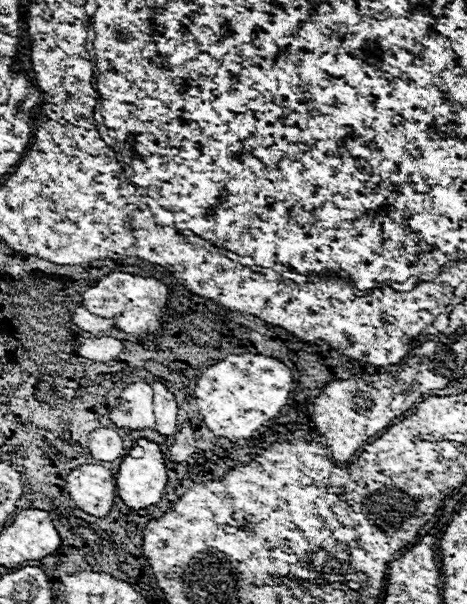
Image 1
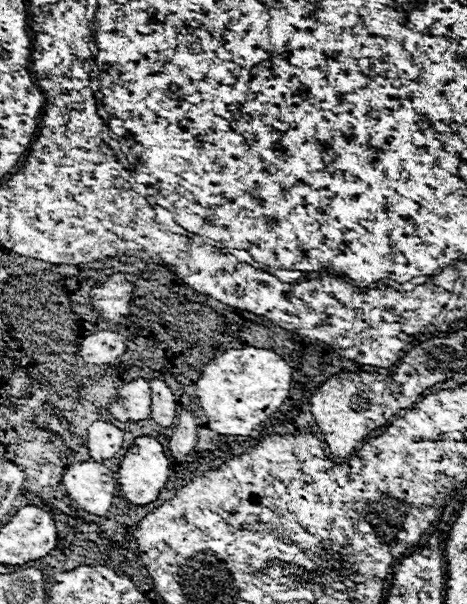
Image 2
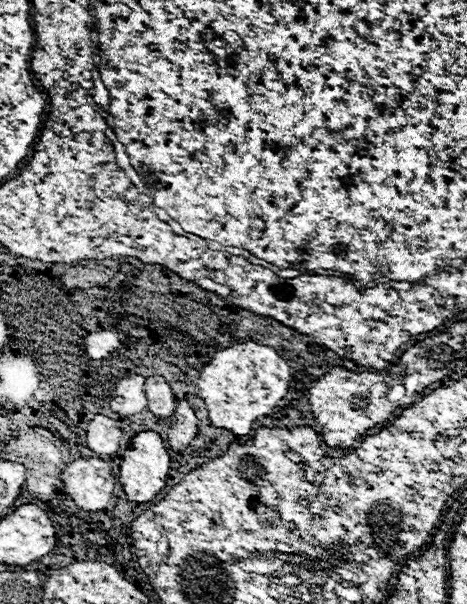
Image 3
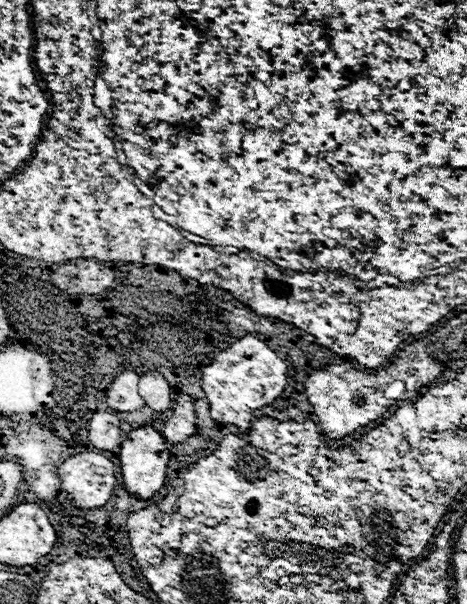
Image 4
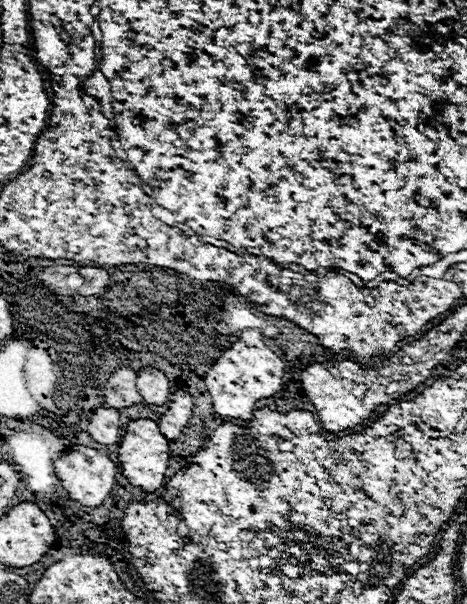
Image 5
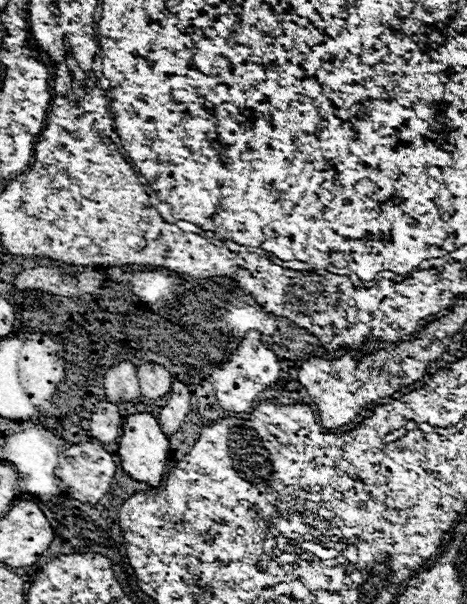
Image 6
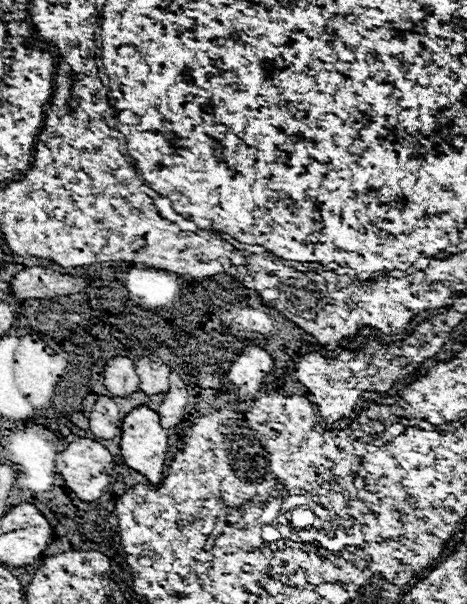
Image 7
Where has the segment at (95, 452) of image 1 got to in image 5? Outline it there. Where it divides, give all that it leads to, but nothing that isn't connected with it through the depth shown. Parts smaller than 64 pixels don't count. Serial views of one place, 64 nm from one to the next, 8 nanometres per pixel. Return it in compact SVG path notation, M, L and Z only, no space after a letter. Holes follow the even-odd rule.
M98 408L94 410L90 424L88 424L88 432L92 436L92 440L96 440L102 446L112 446L112 444L120 444L122 440L122 430L120 430L120 412L114 408Z

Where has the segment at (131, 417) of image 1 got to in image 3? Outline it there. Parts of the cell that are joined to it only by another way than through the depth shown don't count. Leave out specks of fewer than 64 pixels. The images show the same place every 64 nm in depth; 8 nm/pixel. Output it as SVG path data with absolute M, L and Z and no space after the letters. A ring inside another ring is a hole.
M130 374L122 378L112 392L110 408L120 416L134 416L148 410L148 398L144 394L146 378L138 374Z

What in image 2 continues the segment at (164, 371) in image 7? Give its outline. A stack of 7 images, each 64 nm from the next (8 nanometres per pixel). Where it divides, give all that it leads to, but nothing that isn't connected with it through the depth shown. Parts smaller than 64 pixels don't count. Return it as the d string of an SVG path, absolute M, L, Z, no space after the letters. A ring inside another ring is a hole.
M158 378L150 380L150 388L152 388L152 418L162 428L172 428L176 422L176 410L178 410L172 390L164 380L158 380Z

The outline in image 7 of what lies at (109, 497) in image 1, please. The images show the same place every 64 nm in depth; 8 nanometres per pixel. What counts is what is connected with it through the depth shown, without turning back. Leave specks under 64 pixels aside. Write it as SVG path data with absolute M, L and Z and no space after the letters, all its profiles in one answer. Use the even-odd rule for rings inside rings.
M80 438L80 440L72 442L64 452L60 452L56 456L56 472L64 478L68 488L82 502L94 502L106 492L106 488L110 484L112 466L114 466L114 462L112 462L112 454L108 452L108 448L104 448L100 442L88 440L88 438Z

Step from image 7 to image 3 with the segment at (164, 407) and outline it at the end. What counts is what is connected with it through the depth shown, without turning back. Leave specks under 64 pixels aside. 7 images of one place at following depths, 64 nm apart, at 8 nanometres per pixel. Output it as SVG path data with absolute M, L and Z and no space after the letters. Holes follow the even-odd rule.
M186 400L178 402L168 430L168 446L172 452L182 452L198 432L198 418Z

